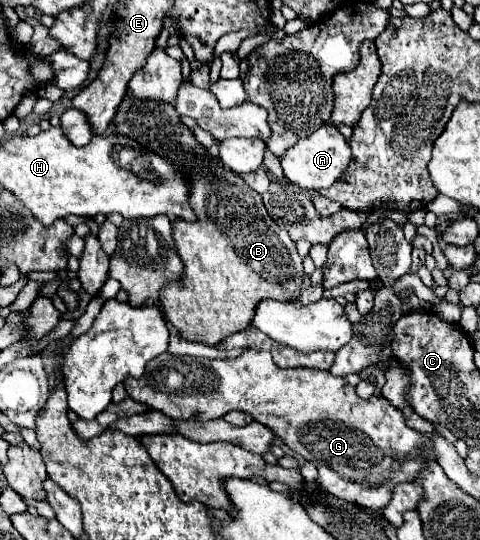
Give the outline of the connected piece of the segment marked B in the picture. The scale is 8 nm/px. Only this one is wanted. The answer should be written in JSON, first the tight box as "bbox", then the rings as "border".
{"bbox":[113,90,303,346],"border":[[[127,90],[113,118],[113,132],[131,140],[135,138],[145,148],[151,148],[151,152],[167,156],[167,160],[177,162],[177,166],[187,172],[187,182],[191,184],[191,208],[195,216],[199,216],[199,220],[191,224],[187,224],[185,220],[175,220],[171,224],[175,250],[183,260],[183,280],[179,280],[179,284],[167,284],[167,288],[163,288],[163,296],[159,296],[169,322],[185,340],[201,340],[207,346],[217,346],[223,338],[251,326],[255,308],[261,300],[293,300],[293,292],[299,290],[303,282],[303,260],[297,254],[295,242],[267,214],[259,192],[255,192],[239,174],[219,164],[217,156],[197,142],[195,134],[181,122],[181,116],[177,114],[173,104],[135,100],[131,96],[131,90]]]}

